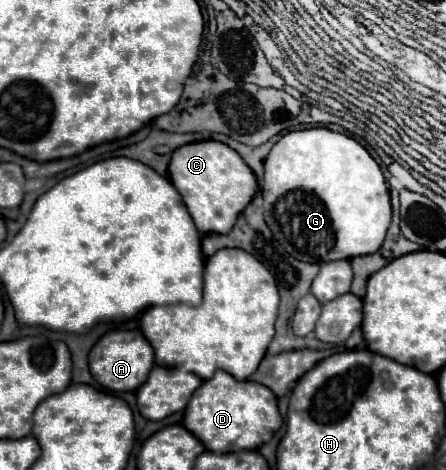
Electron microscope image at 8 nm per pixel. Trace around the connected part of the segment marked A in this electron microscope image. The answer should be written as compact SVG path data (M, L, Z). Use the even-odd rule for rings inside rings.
M111 330L99 338L89 352L89 368L93 378L111 392L133 392L153 368L153 348L139 330Z

